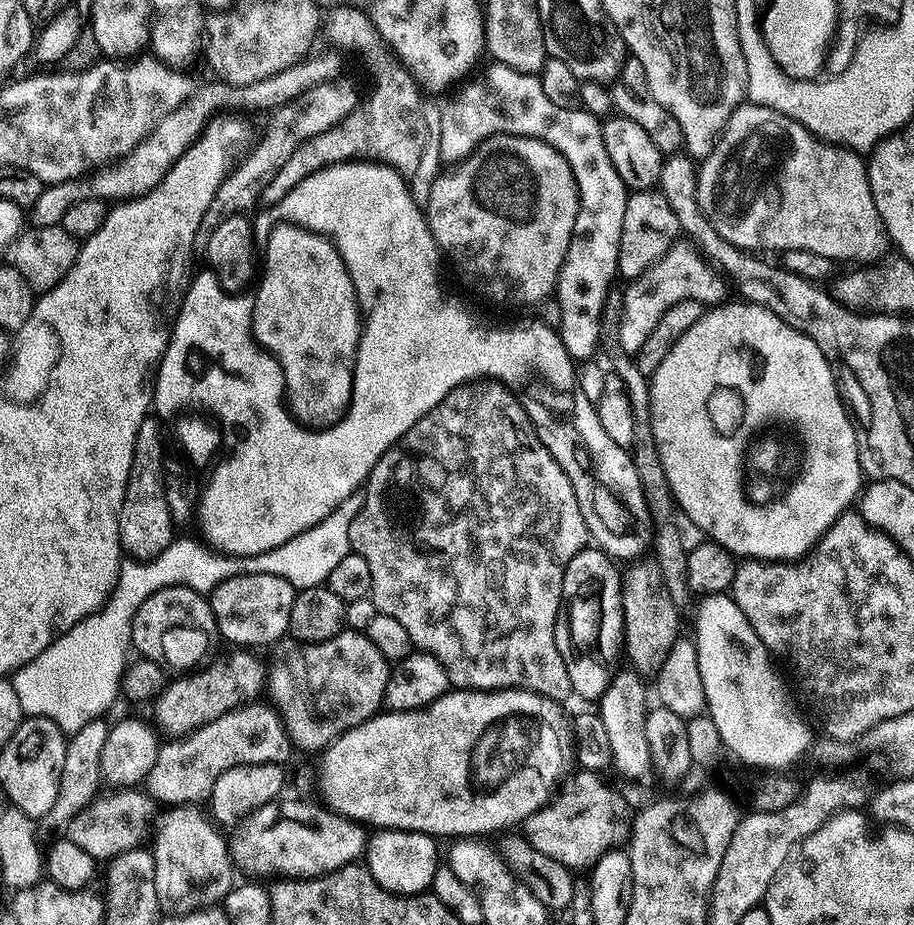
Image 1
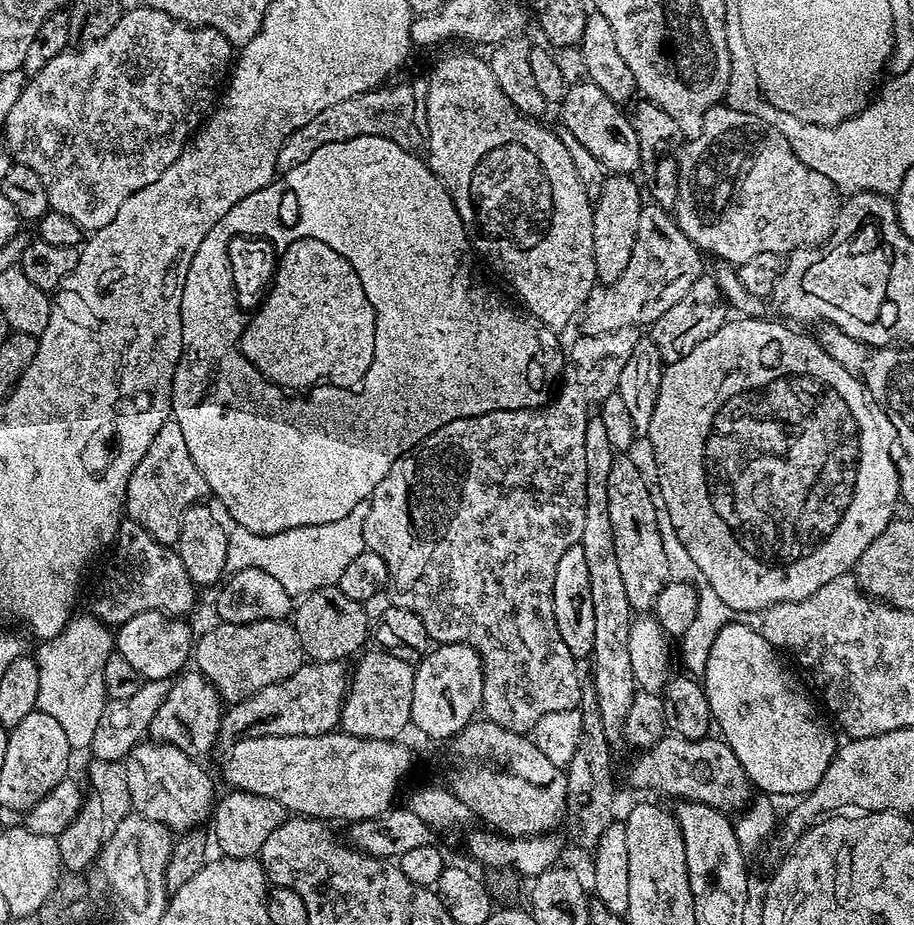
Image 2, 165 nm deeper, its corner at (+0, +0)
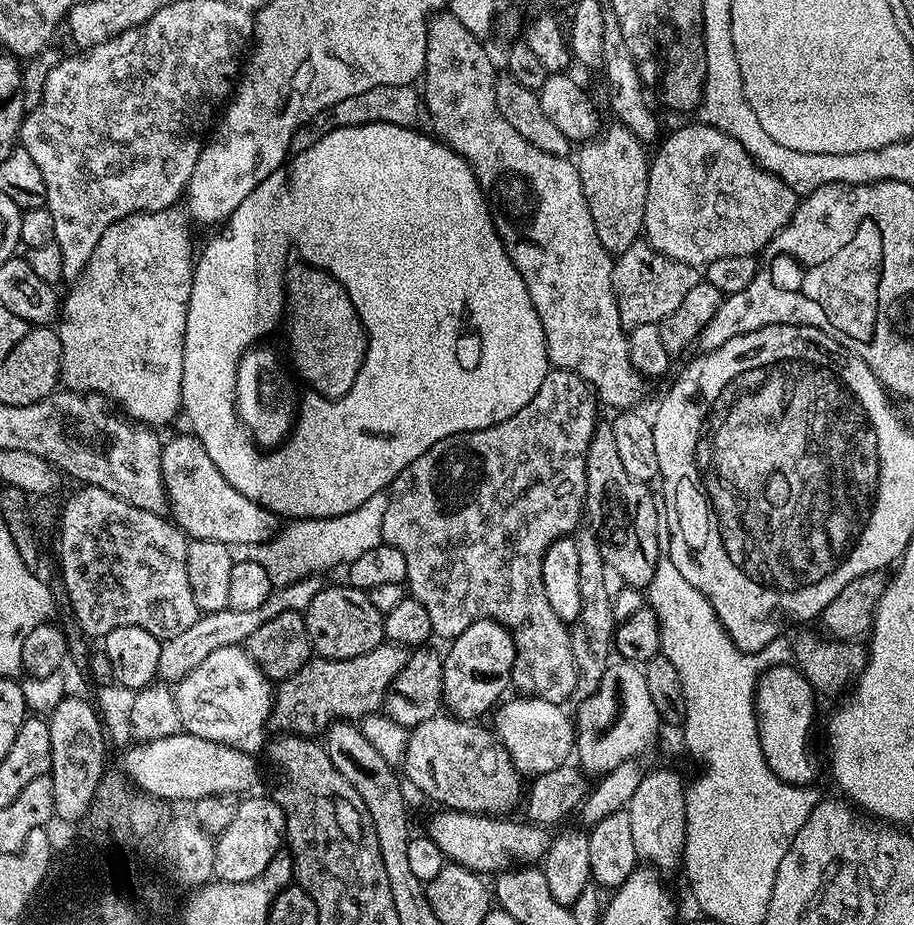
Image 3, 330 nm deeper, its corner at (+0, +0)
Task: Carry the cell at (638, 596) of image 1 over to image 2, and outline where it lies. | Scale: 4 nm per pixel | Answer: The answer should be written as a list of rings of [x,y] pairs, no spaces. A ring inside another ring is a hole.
[[[620,454],[613,459],[606,498],[610,526],[614,530],[614,554],[618,554],[618,570],[626,586],[626,598],[630,598],[633,613],[648,614],[655,609],[658,594],[662,594],[670,577],[666,546],[662,546],[662,534],[658,534],[657,497],[650,484],[648,489],[639,466],[630,457],[628,454]]]

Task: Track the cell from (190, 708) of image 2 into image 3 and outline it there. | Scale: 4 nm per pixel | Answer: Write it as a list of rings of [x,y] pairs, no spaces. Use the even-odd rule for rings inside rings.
[[[231,644],[214,650],[214,654],[194,666],[194,670],[175,685],[174,695],[183,731],[219,744],[236,746],[269,721],[274,684],[243,647]]]

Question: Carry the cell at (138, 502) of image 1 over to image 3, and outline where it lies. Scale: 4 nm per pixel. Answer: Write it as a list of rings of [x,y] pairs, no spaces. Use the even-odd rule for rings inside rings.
[[[185,434],[176,436],[173,440],[163,441],[160,449],[160,483],[164,485],[167,511],[169,513],[172,511],[171,519],[185,536],[193,540],[213,540],[229,546],[237,546],[236,544],[251,546],[271,540],[278,531],[276,513],[238,494],[238,490],[234,490],[234,486],[230,486],[230,482],[226,482],[226,478],[218,474],[218,466],[210,458],[210,454],[206,454],[206,446],[202,446],[202,442],[198,442],[196,436]]]

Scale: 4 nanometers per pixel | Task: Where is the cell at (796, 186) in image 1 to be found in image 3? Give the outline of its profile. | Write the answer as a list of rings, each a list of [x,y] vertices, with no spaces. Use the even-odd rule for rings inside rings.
[[[695,122],[689,128],[680,128],[677,132],[672,132],[668,137],[665,135],[659,141],[660,149],[651,157],[648,166],[649,186],[646,194],[645,216],[643,235],[646,237],[647,243],[651,244],[656,251],[664,256],[674,258],[678,262],[686,262],[697,266],[706,266],[710,262],[714,262],[718,258],[734,258],[735,256],[756,256],[763,253],[765,246],[779,234],[781,230],[788,227],[788,223],[792,221],[792,215],[796,212],[798,203],[797,193],[793,192],[790,186],[786,186],[786,182],[780,177],[775,176],[773,172],[769,172],[767,168],[760,167],[749,152],[744,149],[742,142],[738,142],[730,134],[726,134],[722,130],[710,127],[709,124],[703,122]]]

